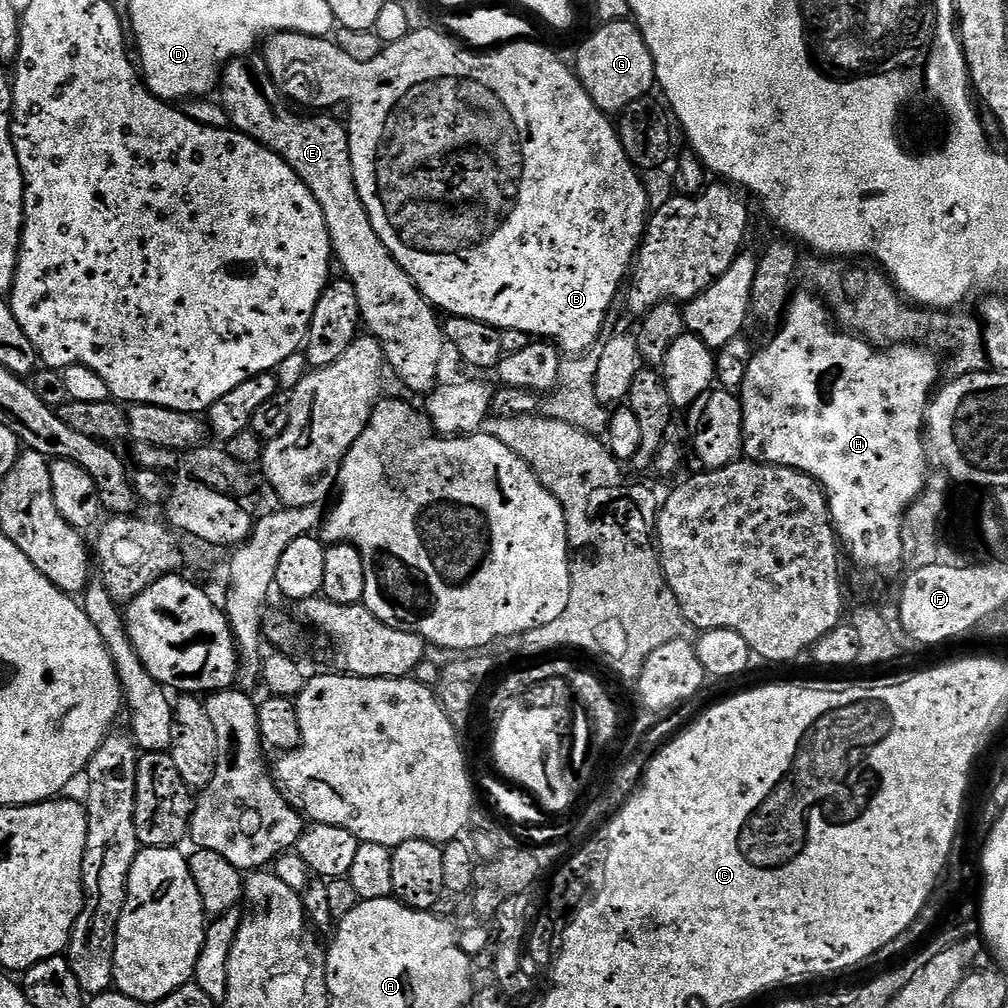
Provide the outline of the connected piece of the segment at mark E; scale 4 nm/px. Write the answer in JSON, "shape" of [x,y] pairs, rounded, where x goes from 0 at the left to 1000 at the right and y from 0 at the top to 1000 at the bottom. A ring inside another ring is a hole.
{"shape":[[[235,58],[222,64],[217,91],[217,98],[226,110],[227,124],[281,157],[312,192],[312,200],[315,200],[319,216],[323,216],[332,261],[341,265],[340,273],[351,284],[360,324],[381,345],[384,364],[393,368],[394,375],[407,388],[429,389],[435,380],[433,372],[437,369],[440,345],[442,349],[440,326],[438,318],[433,318],[429,303],[413,287],[387,248],[383,248],[367,220],[367,212],[351,181],[344,126],[338,120],[336,123],[329,113],[297,115],[289,111],[262,63],[253,63],[250,58]]]}

